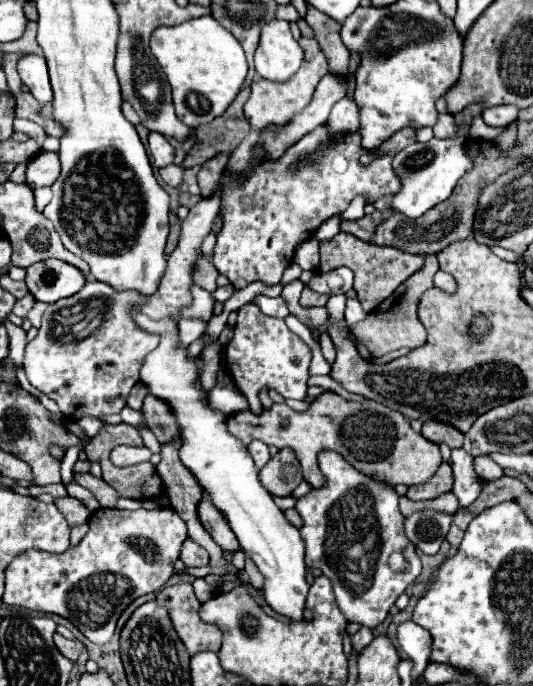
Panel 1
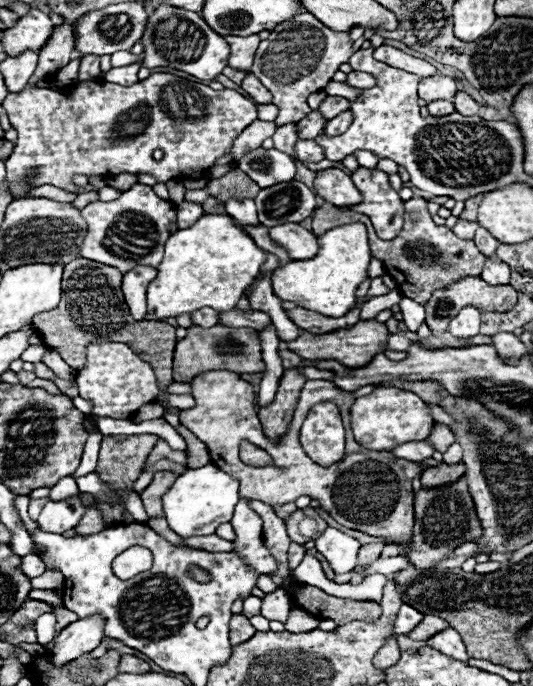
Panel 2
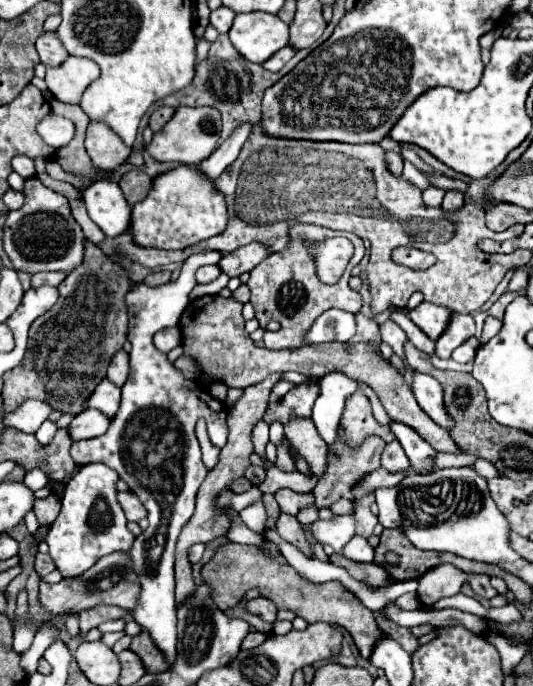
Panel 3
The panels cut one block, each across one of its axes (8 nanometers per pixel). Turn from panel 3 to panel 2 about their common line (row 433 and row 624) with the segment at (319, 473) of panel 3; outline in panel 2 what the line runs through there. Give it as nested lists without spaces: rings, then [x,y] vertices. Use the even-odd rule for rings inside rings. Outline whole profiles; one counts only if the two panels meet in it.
[[[294,608],[294,610],[290,610],[284,626],[288,632],[310,632],[310,630],[318,628],[318,622],[320,622],[320,618],[312,616],[310,612],[304,612],[302,608]]]

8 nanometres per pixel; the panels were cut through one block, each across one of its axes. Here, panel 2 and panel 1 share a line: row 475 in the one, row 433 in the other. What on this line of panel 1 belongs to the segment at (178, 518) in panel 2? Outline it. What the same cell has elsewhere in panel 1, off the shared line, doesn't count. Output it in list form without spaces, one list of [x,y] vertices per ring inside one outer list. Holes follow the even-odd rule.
[[[136,314],[136,324],[148,332],[162,336],[156,350],[152,350],[140,370],[140,380],[148,386],[150,394],[166,400],[174,410],[180,426],[182,448],[180,460],[192,474],[198,478],[204,490],[210,492],[214,506],[224,512],[240,548],[256,562],[260,572],[266,576],[264,596],[266,602],[280,614],[300,620],[308,582],[306,582],[306,564],[304,564],[304,542],[298,530],[284,518],[282,510],[274,504],[268,490],[260,486],[258,470],[244,448],[232,434],[226,430],[226,416],[208,408],[206,394],[198,382],[198,370],[194,358],[188,358],[186,350],[178,350],[178,330],[176,322],[170,320],[150,320],[142,314]]]

